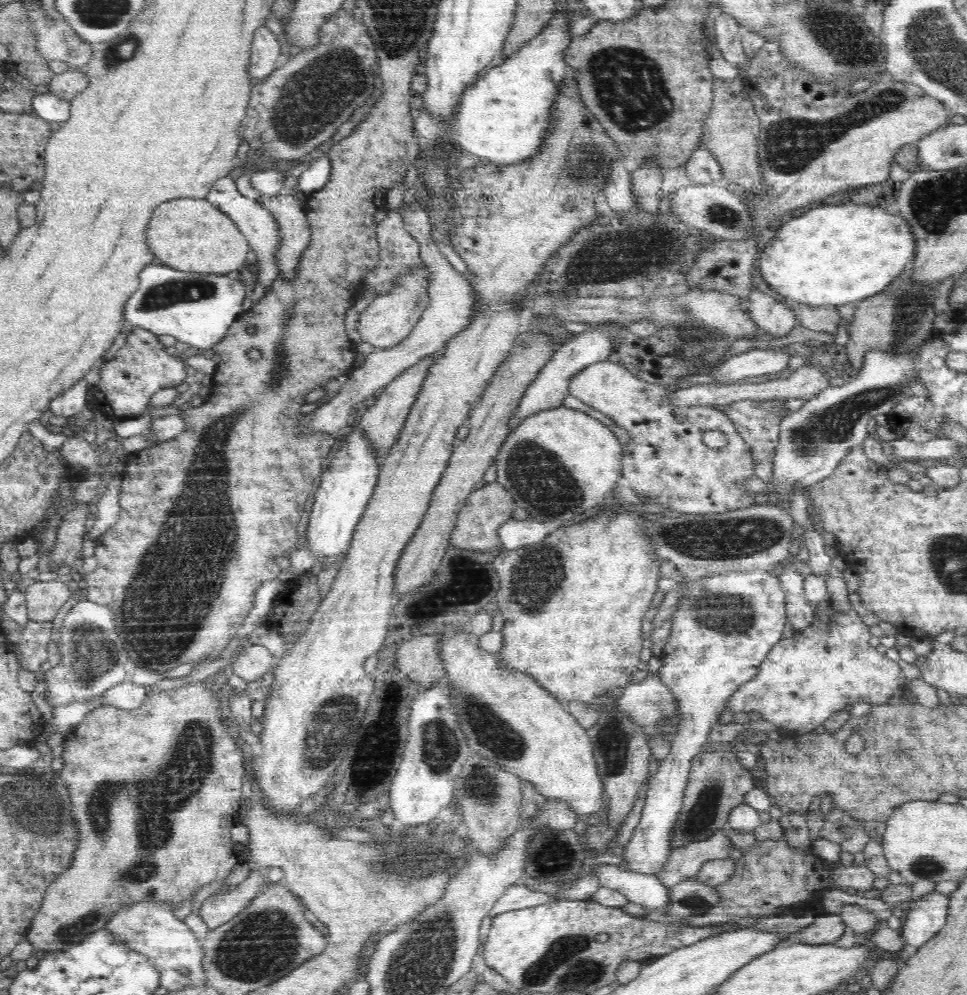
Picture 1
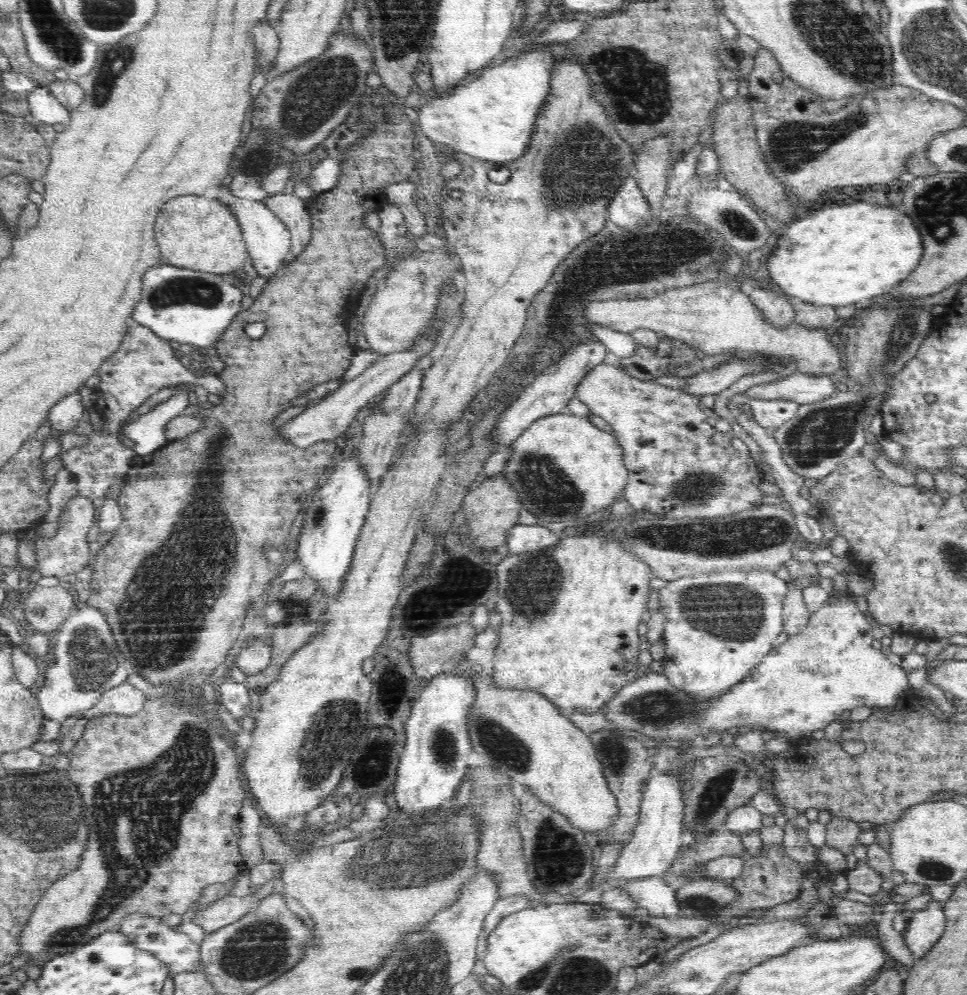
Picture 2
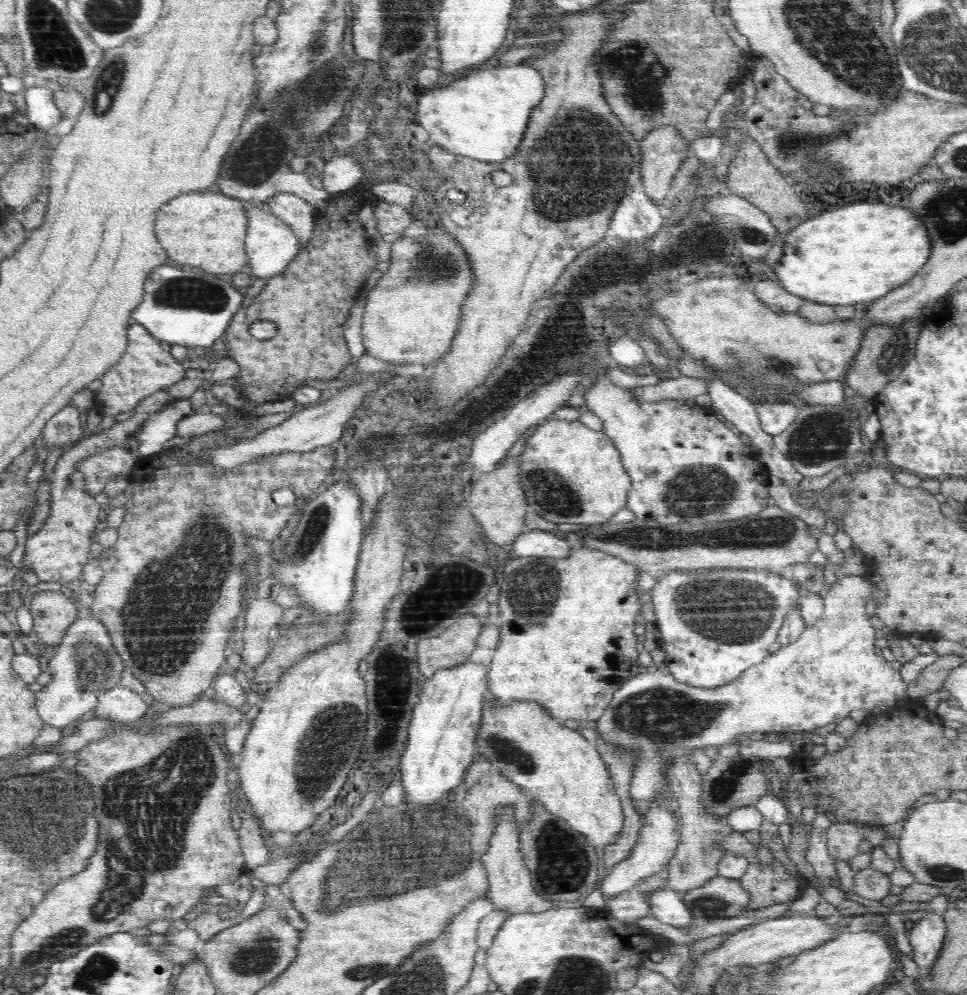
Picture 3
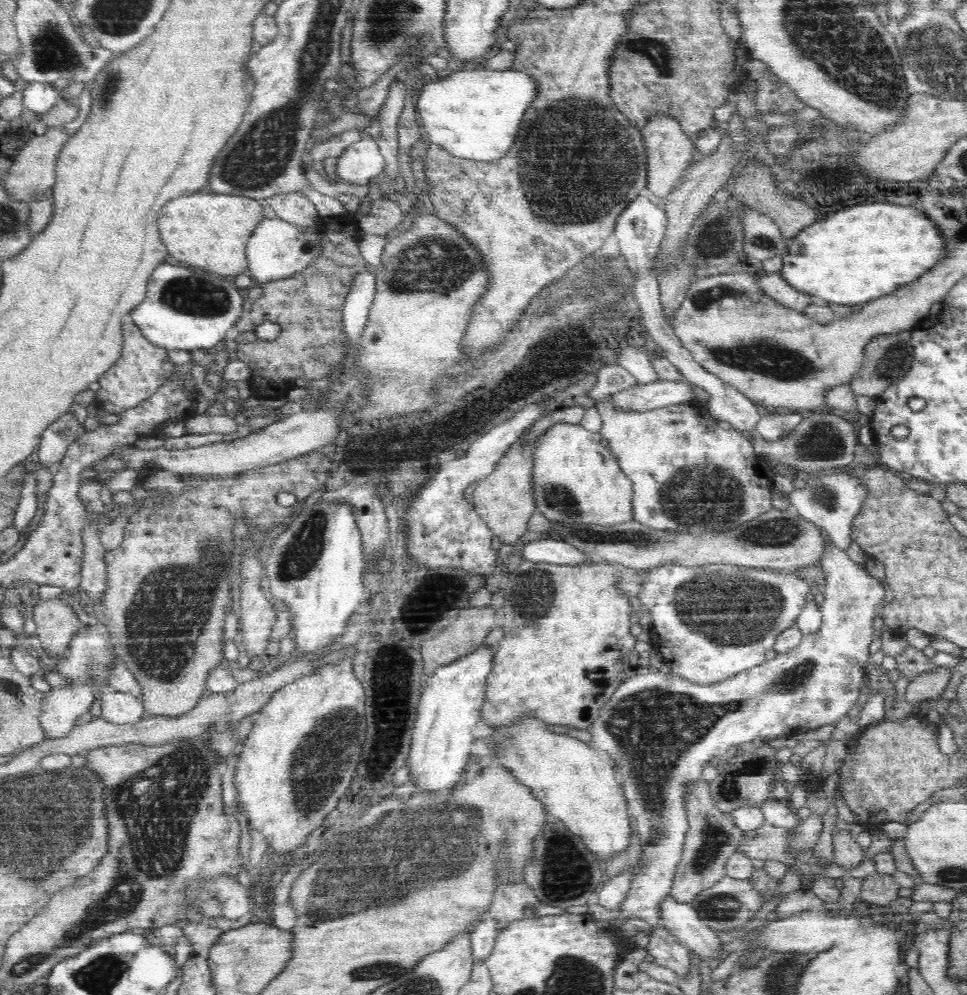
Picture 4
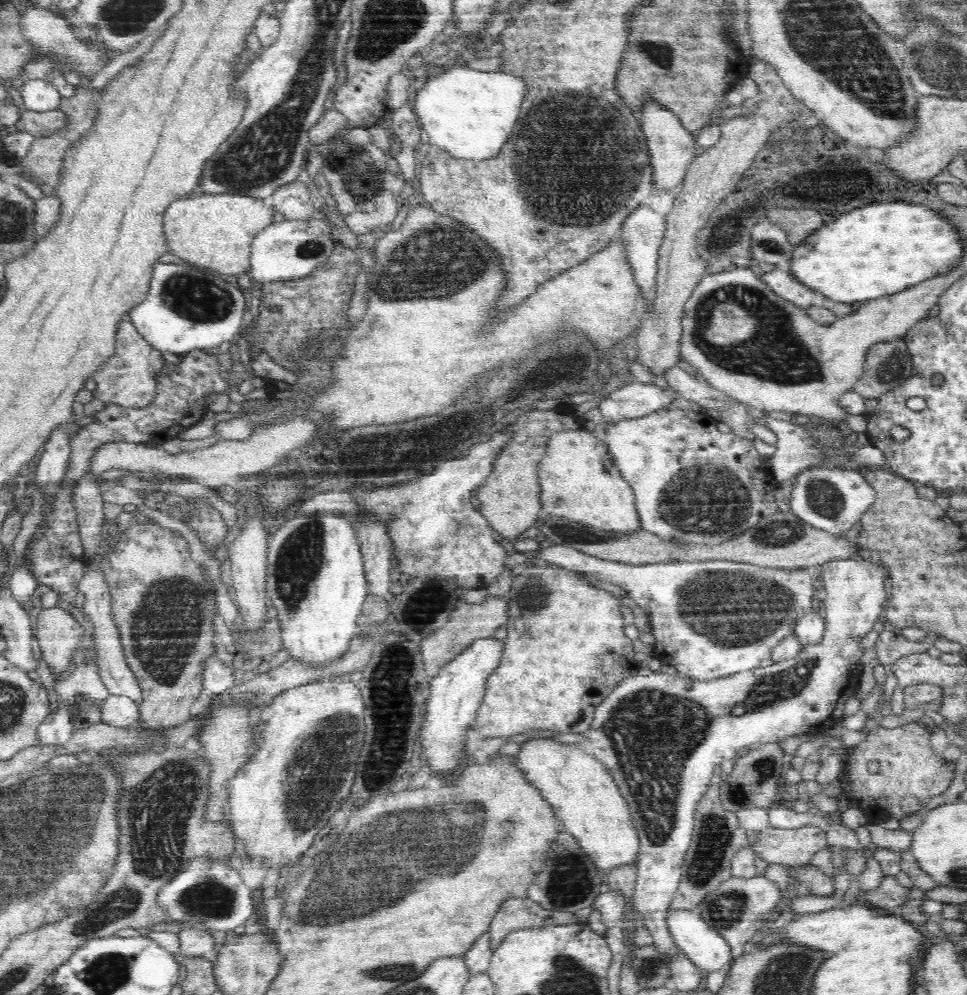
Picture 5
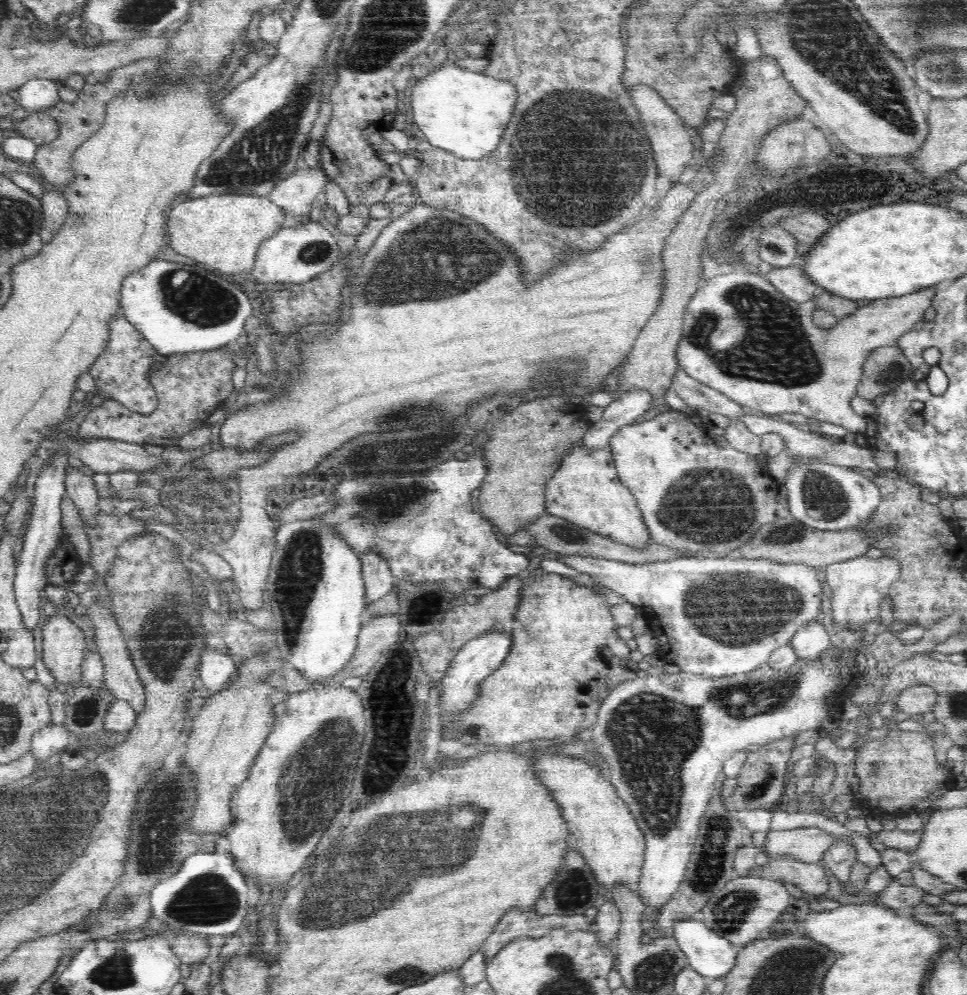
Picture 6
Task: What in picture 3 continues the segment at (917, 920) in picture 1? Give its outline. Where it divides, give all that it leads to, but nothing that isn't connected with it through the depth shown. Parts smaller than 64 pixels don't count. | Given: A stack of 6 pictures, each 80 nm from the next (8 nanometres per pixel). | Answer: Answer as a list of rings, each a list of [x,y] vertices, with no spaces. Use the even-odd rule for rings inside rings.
[[[928,914],[920,920],[914,930],[910,932],[910,945],[914,948],[913,959],[916,961],[920,973],[926,974],[936,960],[941,945],[944,944],[947,926],[941,914]]]

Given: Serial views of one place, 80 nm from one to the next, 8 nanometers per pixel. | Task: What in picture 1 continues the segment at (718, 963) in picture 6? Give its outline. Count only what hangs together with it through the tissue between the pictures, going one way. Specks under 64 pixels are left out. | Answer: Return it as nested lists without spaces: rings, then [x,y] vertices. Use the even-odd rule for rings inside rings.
[[[625,859],[618,866],[590,868],[590,875],[598,875],[601,887],[619,891],[623,898],[641,904],[647,910],[662,910],[668,901],[669,889],[662,884],[656,875],[638,874],[625,866]]]

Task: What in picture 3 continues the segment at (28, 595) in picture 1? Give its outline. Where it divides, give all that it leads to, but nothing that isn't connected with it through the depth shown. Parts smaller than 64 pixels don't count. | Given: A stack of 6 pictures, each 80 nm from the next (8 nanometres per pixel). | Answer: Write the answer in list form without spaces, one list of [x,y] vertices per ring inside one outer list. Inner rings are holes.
[[[39,591],[31,596],[28,609],[34,619],[32,636],[50,647],[60,645],[68,628],[79,618],[76,605],[62,591]]]

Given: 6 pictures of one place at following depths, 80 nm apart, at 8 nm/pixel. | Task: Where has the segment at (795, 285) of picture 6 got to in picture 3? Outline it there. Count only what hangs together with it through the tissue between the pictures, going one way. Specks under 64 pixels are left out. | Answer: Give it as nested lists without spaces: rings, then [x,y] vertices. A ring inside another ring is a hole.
[[[760,280],[752,288],[756,298],[768,305],[772,311],[780,313],[798,312],[798,308],[804,304],[805,300],[800,300],[800,296],[789,293],[784,287],[780,286],[780,281]]]

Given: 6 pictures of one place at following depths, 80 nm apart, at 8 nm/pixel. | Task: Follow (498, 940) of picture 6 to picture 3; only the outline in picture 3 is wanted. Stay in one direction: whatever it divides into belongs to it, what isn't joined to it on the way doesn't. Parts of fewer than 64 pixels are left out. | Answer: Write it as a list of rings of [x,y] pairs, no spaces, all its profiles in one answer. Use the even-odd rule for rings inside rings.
[[[506,806],[498,814],[496,828],[492,832],[492,838],[488,842],[486,851],[480,854],[480,860],[484,863],[484,869],[488,873],[488,893],[492,906],[495,910],[505,912],[507,916],[512,914],[538,914],[544,910],[552,910],[555,907],[553,902],[544,900],[538,896],[531,884],[529,870],[524,866],[524,855],[521,853],[521,844],[517,824],[513,817],[513,808]]]

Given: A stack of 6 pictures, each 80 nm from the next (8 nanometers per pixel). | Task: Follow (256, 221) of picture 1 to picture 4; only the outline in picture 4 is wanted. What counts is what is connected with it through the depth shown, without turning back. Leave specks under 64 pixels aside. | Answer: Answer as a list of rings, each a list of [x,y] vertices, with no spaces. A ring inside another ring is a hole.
[[[276,216],[274,219],[262,218],[260,224],[253,229],[246,244],[250,278],[267,283],[288,276],[294,276],[312,265],[321,256],[320,223],[315,222],[310,230],[300,229]]]

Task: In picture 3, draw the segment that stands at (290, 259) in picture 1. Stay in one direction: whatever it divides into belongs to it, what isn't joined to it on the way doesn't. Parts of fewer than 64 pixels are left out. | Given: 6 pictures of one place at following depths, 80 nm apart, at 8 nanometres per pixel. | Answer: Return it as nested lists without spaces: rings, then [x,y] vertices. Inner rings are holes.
[[[277,193],[266,202],[271,213],[292,229],[297,238],[297,246],[307,247],[315,224],[313,206],[291,193]]]

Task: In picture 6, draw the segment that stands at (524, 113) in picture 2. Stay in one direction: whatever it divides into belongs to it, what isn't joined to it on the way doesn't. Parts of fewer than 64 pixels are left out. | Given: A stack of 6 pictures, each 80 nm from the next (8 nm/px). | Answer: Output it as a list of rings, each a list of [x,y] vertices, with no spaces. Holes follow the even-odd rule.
[[[452,64],[417,79],[409,100],[414,125],[424,133],[426,141],[459,158],[476,161],[496,150],[500,134],[506,132],[510,118],[514,118],[512,110],[518,94],[510,80],[488,78]]]

